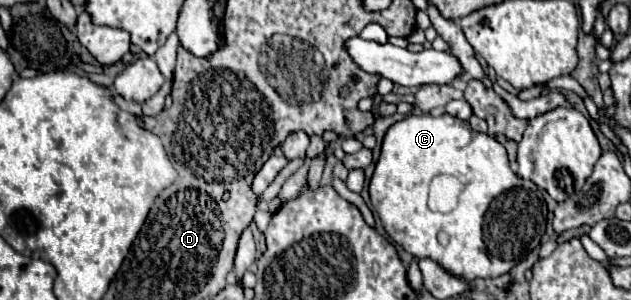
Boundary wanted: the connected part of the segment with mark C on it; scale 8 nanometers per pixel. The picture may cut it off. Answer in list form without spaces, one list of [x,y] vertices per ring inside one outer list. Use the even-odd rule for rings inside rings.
[[[407,115],[389,127],[383,139],[381,157],[375,165],[375,173],[369,185],[371,203],[389,233],[389,237],[399,243],[413,257],[429,257],[443,265],[449,273],[463,277],[465,281],[473,281],[479,277],[499,277],[509,273],[521,259],[527,257],[531,249],[535,249],[545,233],[545,207],[539,191],[537,201],[537,185],[525,179],[519,179],[507,159],[505,147],[485,133],[477,133],[469,127],[467,121],[461,121],[453,115]],[[435,175],[455,175],[463,183],[463,193],[459,197],[459,205],[451,213],[431,211],[427,205],[429,183]]]

